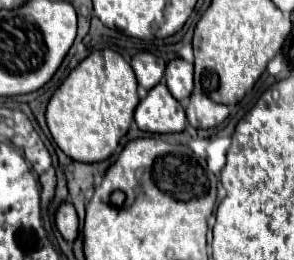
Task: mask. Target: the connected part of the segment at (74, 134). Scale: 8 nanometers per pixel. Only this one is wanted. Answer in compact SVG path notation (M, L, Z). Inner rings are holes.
M97 50L81 60L51 96L45 120L57 146L77 162L101 162L109 158L119 138L127 134L133 110L139 104L133 68L115 50Z

